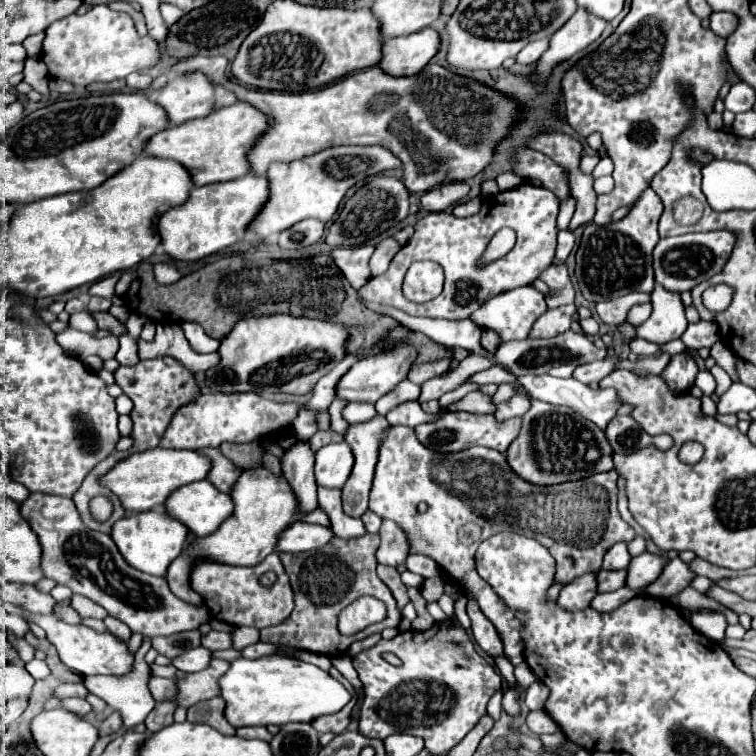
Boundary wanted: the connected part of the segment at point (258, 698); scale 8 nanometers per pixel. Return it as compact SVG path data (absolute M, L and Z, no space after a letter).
M267 655L261 659L237 659L219 681L225 701L225 719L233 727L285 725L293 721L309 723L319 715L339 711L351 695L327 671L285 655Z

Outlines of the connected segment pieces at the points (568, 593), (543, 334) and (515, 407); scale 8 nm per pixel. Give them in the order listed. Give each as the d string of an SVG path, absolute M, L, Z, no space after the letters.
M587 573L565 585L557 597L557 605L565 611L581 611L589 607L589 601L597 595L595 575Z
M563 305L563 307L547 311L535 321L529 333L529 339L551 339L565 333L571 327L575 311L577 311L575 305Z
M513 395L511 399L503 401L497 405L493 417L499 421L499 423L505 423L507 419L513 419L513 417L519 417L523 415L525 411L529 409L529 401L525 395Z

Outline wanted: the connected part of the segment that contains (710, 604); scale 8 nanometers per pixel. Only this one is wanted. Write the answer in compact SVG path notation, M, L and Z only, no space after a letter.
M685 587L677 595L673 595L669 601L671 601L671 605L677 605L679 609L685 609L685 611L717 611L717 613L725 615L727 623L731 623L731 625L737 623L737 615L733 615L733 611L725 609L723 605L717 605L717 601L709 601L709 597L695 591L693 587Z

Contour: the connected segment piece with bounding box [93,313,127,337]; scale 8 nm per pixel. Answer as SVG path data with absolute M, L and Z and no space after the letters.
M93 313L93 317L95 317L99 329L107 329L109 333L113 333L117 337L121 337L121 335L127 333L127 329L123 327L123 323L119 323L111 313Z

